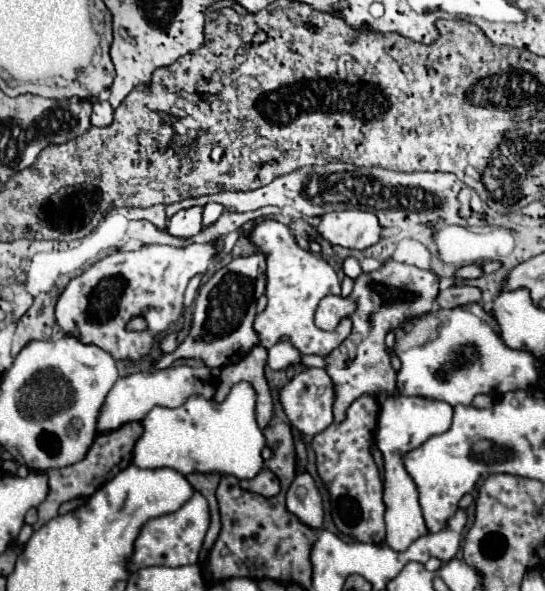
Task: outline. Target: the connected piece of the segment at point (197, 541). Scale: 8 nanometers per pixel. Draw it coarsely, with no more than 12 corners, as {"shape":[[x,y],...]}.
{"shape":[[200,492],[148,520],[130,570],[198,564],[208,526]]}

